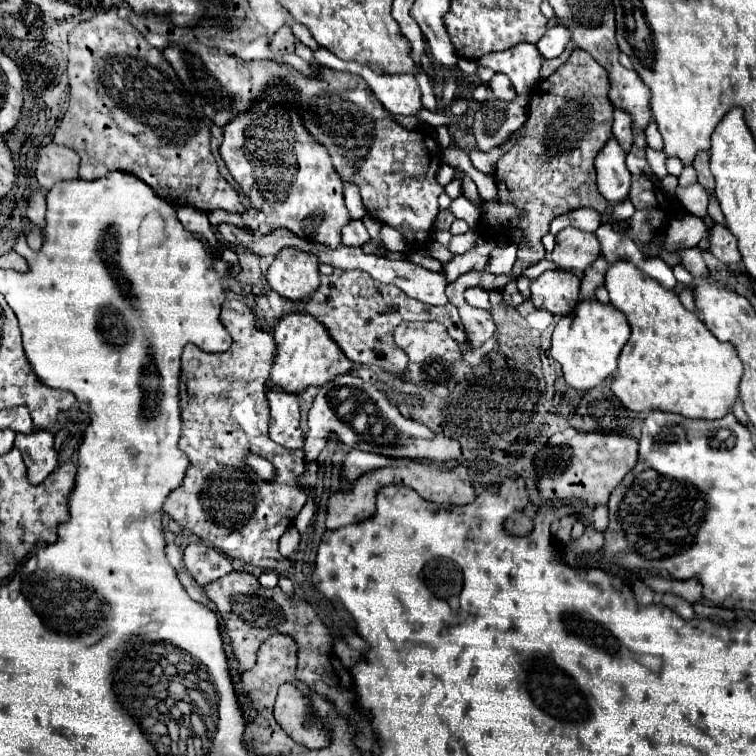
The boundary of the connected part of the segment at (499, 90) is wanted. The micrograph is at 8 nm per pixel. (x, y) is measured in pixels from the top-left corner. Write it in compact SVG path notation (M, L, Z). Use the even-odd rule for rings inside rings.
M502 73L494 75L494 79L488 85L490 85L494 97L498 97L498 99L516 99L516 91L514 91L514 87L512 87L512 83L506 75L502 75Z

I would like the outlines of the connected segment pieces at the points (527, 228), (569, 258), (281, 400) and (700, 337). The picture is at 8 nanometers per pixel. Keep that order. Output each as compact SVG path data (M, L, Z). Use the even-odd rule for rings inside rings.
M574 51L572 57L562 67L558 67L548 79L542 79L538 83L538 87L534 87L534 91L530 93L530 103L534 107L530 109L526 135L496 163L494 177L496 177L500 203L498 205L486 203L480 209L480 223L478 223L478 233L482 233L484 237L506 237L508 239L510 231L514 227L520 227L526 235L526 241L520 245L530 248L521 247L518 249L512 275L492 275L488 271L470 271L470 273L460 275L456 281L448 283L446 295L448 295L450 303L454 303L458 307L460 315L464 313L464 291L468 287L502 289L510 279L518 279L526 267L536 265L545 258L544 248L535 248L534 245L540 245L540 241L548 233L548 225L552 223L554 217L574 211L574 209L580 209L580 207L592 207L598 213L604 213L608 209L606 199L602 199L602 195L596 189L596 171L594 171L594 157L604 147L604 143L608 141L608 137L612 133L612 127L610 127L612 103L608 99L608 73L592 57L590 57L590 63L588 65L586 63L588 61L584 61L584 53ZM518 211L524 211L526 217L518 219Z
M566 227L556 235L556 249L552 261L562 269L584 271L600 255L600 243L594 233L584 233L574 227Z
M268 391L268 401L270 401L270 437L282 447L288 449L302 449L304 439L302 439L302 429L300 429L300 403L298 395L290 395L288 391Z
M618 259L606 271L606 289L610 293L610 303L626 315L632 327L632 335L618 357L618 375L612 381L612 391L622 405L638 413L662 409L690 419L720 419L726 415L738 397L738 383L742 377L742 361L738 359L734 345L718 341L702 319L680 303L674 291L666 291L654 279L646 279L646 275L626 259Z

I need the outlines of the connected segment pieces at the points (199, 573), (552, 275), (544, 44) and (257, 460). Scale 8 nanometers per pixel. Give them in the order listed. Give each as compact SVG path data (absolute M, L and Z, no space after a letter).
M194 543L184 549L184 567L196 579L198 585L216 581L232 571L232 563L226 555L202 543Z
M546 271L530 285L532 303L536 309L546 309L554 315L568 315L578 305L580 279L572 271Z
M560 25L560 27L548 29L546 35L538 41L536 47L538 47L538 51L542 53L544 59L554 59L566 49L568 43L570 43L570 31Z
M248 457L248 465L250 465L262 479L270 479L270 477L274 475L272 465L270 465L266 459L262 459L262 457Z

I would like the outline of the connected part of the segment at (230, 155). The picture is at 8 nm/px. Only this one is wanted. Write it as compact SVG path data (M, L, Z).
M282 83L266 85L264 99L256 99L248 111L226 123L220 155L252 205L266 215L270 227L286 227L302 239L338 247L342 229L352 221L344 203L342 179L334 171L326 147L302 125L298 107L268 101L274 91L286 91L286 87Z

